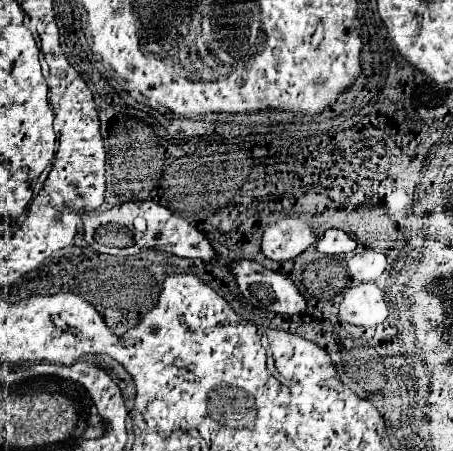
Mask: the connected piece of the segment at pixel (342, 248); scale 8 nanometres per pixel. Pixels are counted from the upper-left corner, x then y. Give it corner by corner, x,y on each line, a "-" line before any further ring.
327,230
319,240
317,240
317,250
321,254
333,256
333,254
349,254
355,250
355,240
349,238
343,230

